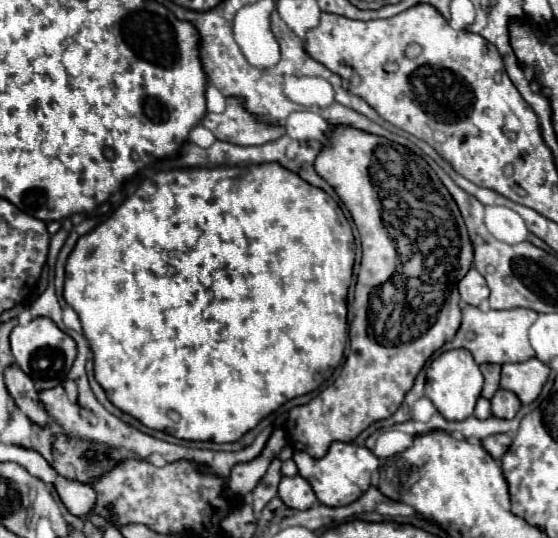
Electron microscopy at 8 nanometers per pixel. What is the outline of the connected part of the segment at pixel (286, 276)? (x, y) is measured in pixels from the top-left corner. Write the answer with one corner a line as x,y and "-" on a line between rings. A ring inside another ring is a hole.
279,163
189,171
171,169
145,179
107,221
99,223
91,233
77,241
65,267
67,277
63,297
81,319
83,335
93,351
95,379
115,407
139,419
145,427
167,431
179,439
233,443
275,413
285,401
317,389
333,375
347,343
347,289
353,277
353,263
353,231
341,207
323,189
309,185
-
167,409
179,413
177,423
167,417

